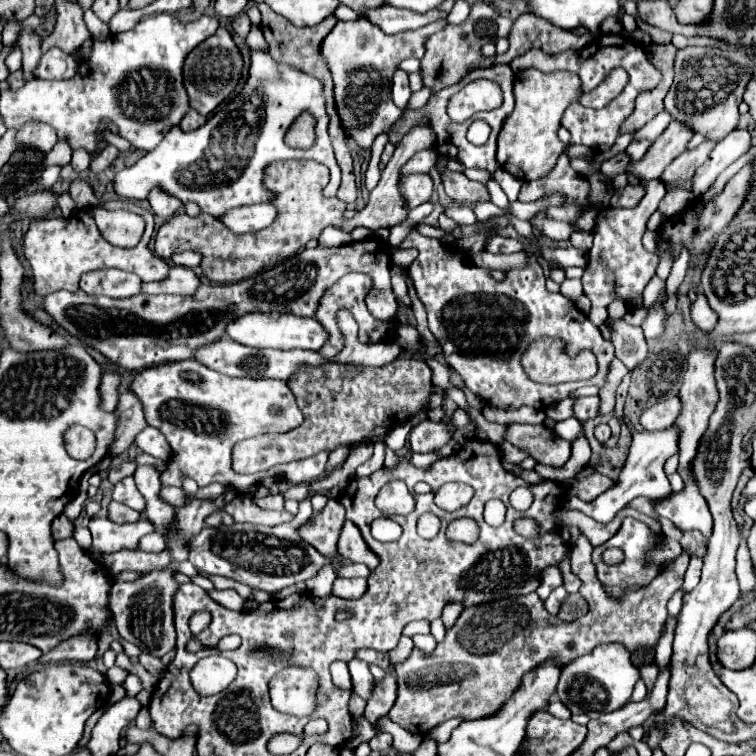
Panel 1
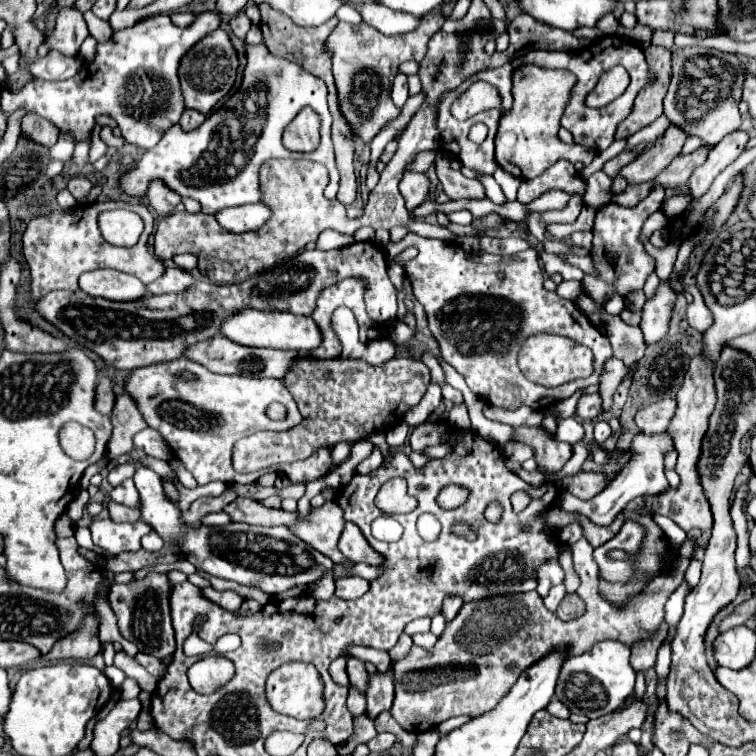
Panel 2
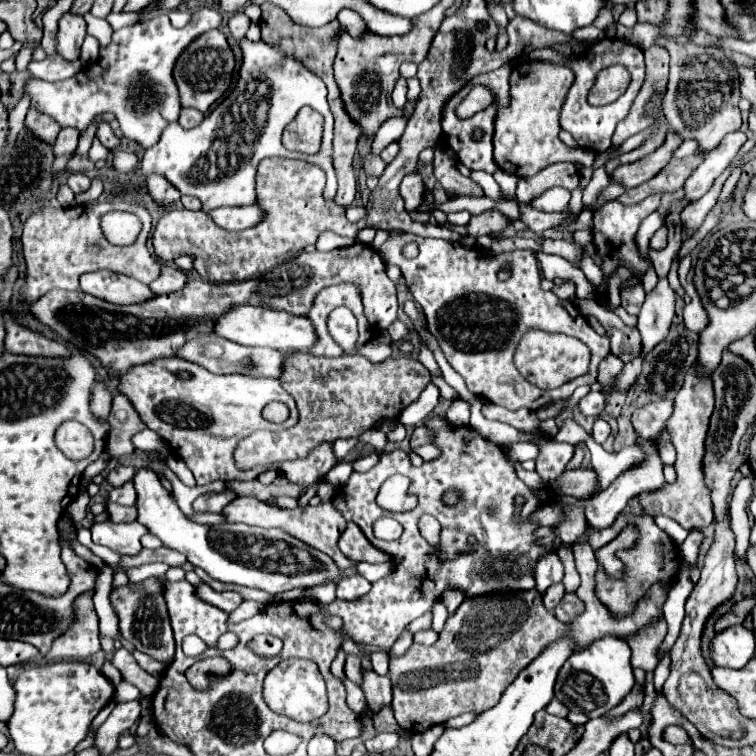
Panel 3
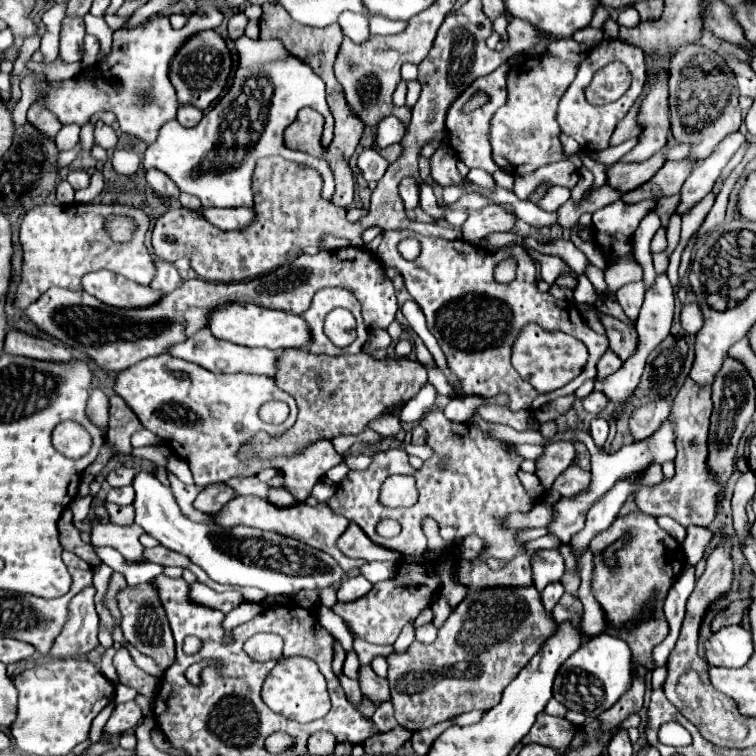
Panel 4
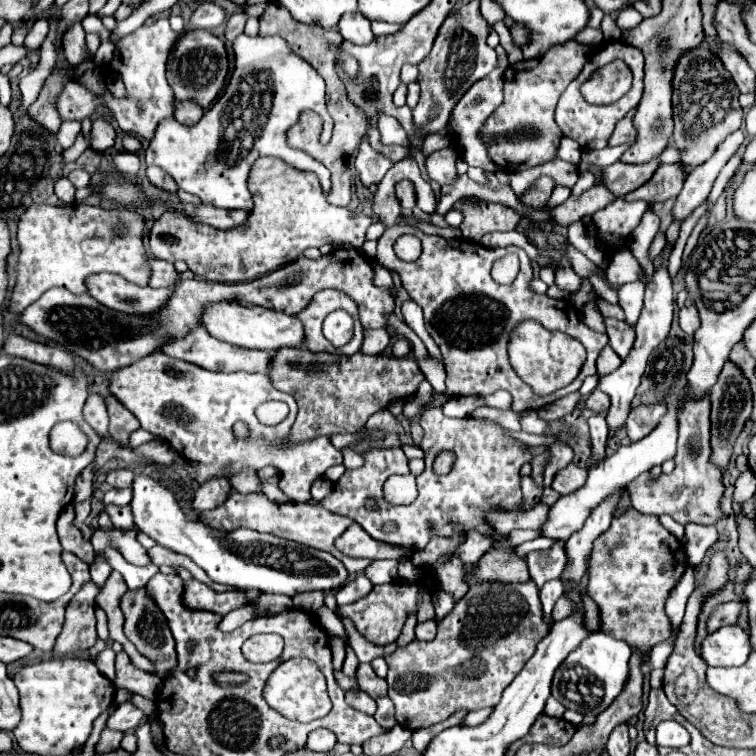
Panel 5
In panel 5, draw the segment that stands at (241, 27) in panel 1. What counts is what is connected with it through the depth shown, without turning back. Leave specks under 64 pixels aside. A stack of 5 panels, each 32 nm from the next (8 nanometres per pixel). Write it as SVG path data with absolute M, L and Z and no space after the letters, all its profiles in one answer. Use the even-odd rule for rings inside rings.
M244 12L232 14L226 24L226 40L234 40L238 34L242 34L244 26L246 26L246 14Z

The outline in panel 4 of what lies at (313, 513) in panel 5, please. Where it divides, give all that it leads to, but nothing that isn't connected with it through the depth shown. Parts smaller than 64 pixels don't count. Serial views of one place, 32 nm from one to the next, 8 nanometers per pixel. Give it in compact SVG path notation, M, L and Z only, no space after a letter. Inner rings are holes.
M236 496L232 498L218 514L216 514L216 524L220 526L236 526L236 524L246 524L246 526L254 526L254 528L260 528L260 530L276 530L284 536L290 536L294 540L300 540L304 544L310 544L312 548L316 550L322 550L322 552L328 552L340 566L348 570L358 570L362 564L366 562L360 562L360 559L348 558L344 556L338 548L336 548L336 540L340 538L340 534L346 530L348 526L348 520L336 512L330 512L328 504L320 502L316 506L310 506L310 504L296 504L292 508L278 508L274 504L270 504L268 500L262 500L258 496Z

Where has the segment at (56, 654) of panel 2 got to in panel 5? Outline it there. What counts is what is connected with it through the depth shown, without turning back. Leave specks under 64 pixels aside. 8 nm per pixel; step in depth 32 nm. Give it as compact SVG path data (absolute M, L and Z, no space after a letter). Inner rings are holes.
M88 582L68 604L64 628L52 648L58 656L80 654L96 644L96 614L94 614L94 598L98 594L98 586Z

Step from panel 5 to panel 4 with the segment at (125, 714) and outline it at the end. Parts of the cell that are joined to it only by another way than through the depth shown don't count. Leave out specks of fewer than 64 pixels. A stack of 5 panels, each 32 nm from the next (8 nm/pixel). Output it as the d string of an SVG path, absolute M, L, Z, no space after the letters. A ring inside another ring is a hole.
M136 702L118 704L114 708L112 716L108 718L108 722L104 724L102 732L108 734L108 736L118 736L122 732L128 732L128 730L136 728L140 720L142 720L142 712L140 712L140 706Z

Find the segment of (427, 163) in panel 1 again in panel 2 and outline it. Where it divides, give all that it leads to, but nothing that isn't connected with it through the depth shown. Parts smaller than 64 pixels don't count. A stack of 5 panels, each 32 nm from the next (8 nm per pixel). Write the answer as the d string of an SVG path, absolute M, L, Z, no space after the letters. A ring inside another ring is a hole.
M432 150L418 152L416 158L414 158L414 162L406 170L408 172L426 172L434 164L434 158L436 158L436 152L432 152Z

